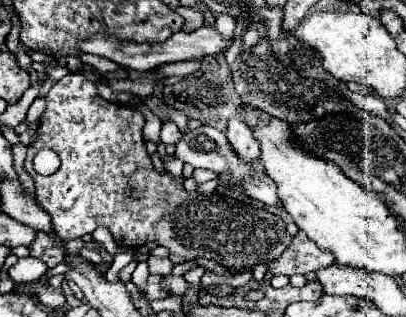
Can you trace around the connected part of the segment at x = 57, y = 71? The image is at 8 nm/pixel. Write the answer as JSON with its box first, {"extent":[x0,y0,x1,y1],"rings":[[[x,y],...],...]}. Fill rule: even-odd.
{"extent":[27,51,71,81],"rings":[[[31,51],[27,53],[33,61],[41,62],[46,67],[46,74],[48,79],[55,81],[60,80],[71,71],[67,67],[62,67],[56,64],[54,57],[48,56],[38,51]]]}

